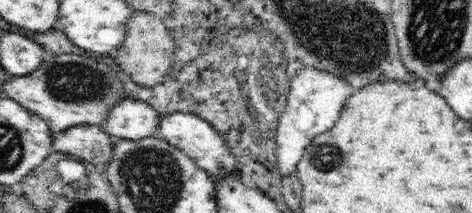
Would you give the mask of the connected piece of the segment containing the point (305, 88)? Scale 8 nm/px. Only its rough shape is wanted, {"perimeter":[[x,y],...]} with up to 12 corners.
{"perimeter":[[309,67],[295,75],[275,153],[296,173],[309,143],[335,125],[351,86]]}

